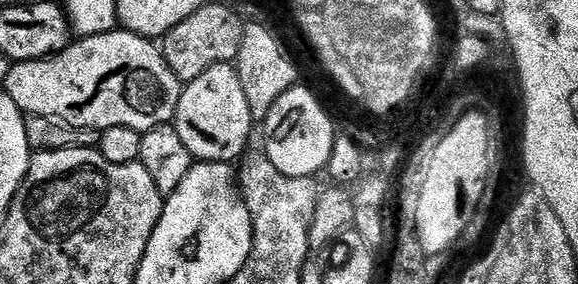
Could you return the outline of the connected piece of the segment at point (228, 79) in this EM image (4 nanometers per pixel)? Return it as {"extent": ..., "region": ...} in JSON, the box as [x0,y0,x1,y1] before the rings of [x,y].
{"extent":[173,63,253,164],"region":[[[229,63],[213,65],[213,69],[205,69],[201,77],[186,84],[173,125],[177,129],[177,137],[185,141],[185,149],[189,149],[192,160],[230,164],[234,164],[235,159],[242,160],[253,120],[249,113],[249,100],[245,98],[245,88],[241,86],[241,77],[234,66]]]}

